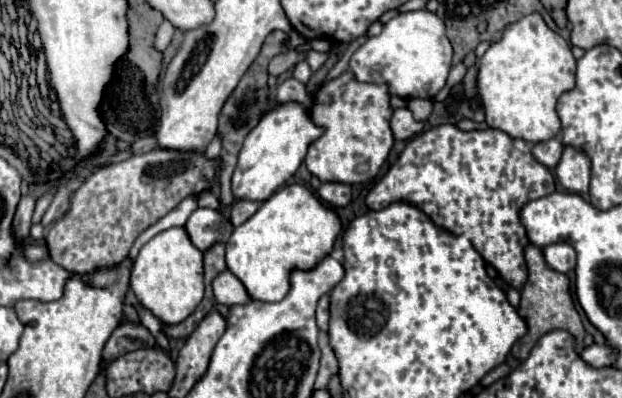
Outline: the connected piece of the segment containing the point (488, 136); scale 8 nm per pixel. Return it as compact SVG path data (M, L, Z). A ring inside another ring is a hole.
M439 125L419 133L407 143L395 165L369 191L369 209L383 209L391 203L411 203L427 213L441 229L467 235L499 275L515 289L527 281L523 249L529 243L519 221L521 205L555 191L551 171L535 161L523 139L509 137L499 129L461 131L455 125Z

